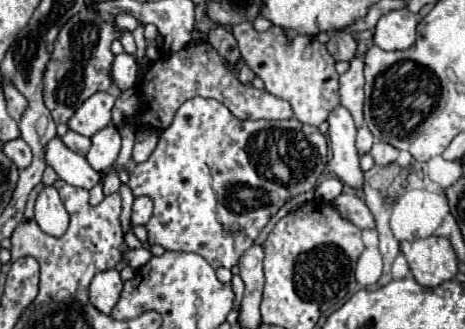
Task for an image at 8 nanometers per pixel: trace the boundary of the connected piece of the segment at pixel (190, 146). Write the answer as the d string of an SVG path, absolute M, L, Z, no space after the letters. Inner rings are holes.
M195 97L185 101L177 109L173 123L161 131L153 155L131 169L129 187L135 197L149 195L155 201L153 215L145 225L151 245L161 245L167 251L197 253L213 269L231 269L287 199L315 189L325 165L327 139L317 127L297 119L241 121L223 103ZM213 183L257 187L265 206L251 209L251 219L239 227L239 213L227 208L223 199L217 205Z

